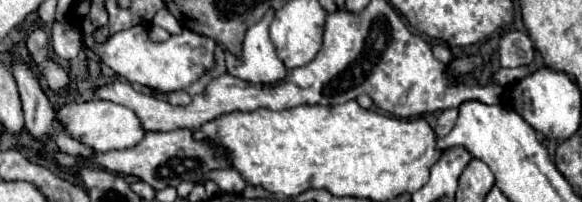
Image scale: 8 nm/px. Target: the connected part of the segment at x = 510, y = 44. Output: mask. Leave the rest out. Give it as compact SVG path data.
M505 29L499 41L499 63L501 67L519 67L533 61L535 49L527 33Z

